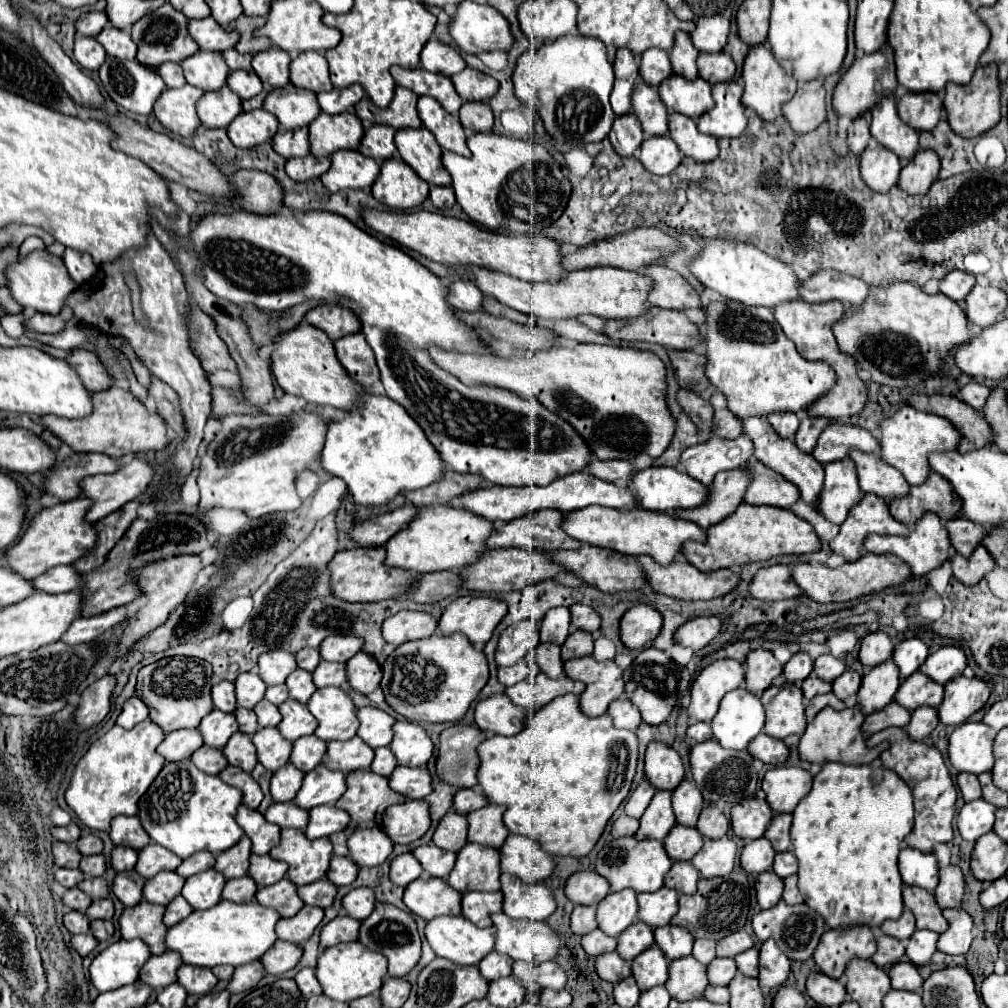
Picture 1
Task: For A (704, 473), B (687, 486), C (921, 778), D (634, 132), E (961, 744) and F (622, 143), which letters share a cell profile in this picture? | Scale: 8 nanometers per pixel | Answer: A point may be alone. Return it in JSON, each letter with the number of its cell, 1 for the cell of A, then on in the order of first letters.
{"A":1,"B":2,"C":3,"D":4,"E":5,"F":4}

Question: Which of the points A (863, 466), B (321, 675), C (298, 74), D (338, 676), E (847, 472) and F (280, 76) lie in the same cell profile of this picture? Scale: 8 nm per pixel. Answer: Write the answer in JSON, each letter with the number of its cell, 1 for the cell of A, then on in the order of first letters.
{"A":1,"B":2,"C":3,"D":2,"E":4,"F":5}

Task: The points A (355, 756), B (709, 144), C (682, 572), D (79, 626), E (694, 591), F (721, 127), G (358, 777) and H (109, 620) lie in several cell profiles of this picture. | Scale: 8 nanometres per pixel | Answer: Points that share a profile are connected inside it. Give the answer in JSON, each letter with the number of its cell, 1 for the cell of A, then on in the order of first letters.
{"A":1,"B":2,"C":3,"D":4,"E":3,"F":5,"G":6,"H":4}

